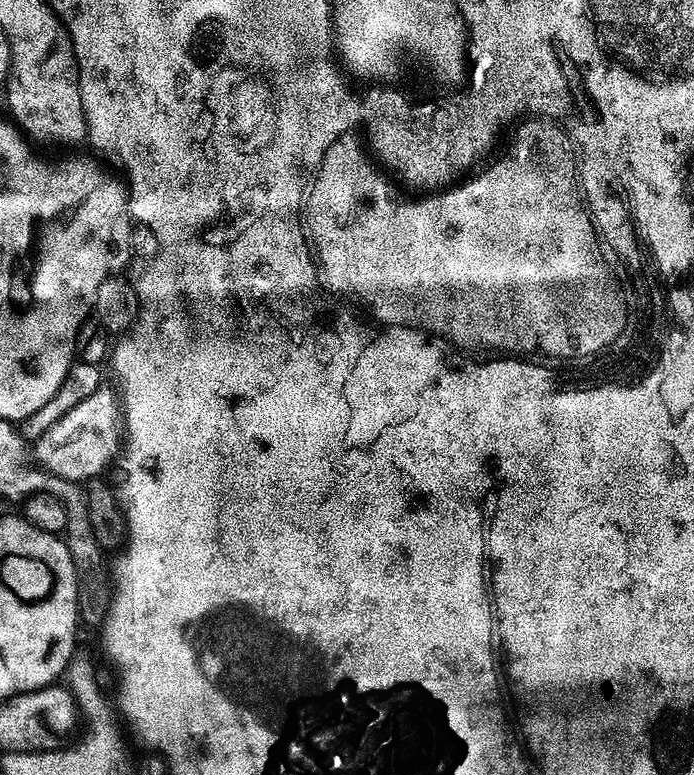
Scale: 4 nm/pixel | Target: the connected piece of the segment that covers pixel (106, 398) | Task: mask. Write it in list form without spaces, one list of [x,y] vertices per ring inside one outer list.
[[[102,386],[86,402],[78,402],[70,414],[62,414],[46,434],[34,442],[35,463],[45,472],[63,480],[87,482],[97,479],[104,467],[115,461],[122,448],[122,409],[117,393]]]

